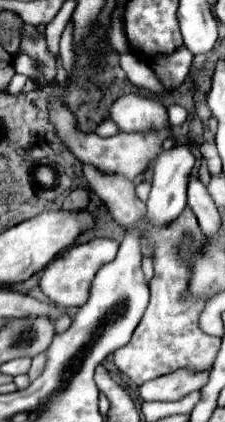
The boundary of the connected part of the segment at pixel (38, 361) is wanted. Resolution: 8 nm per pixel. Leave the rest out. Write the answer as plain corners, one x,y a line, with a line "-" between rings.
39,354
33,358
33,364
31,364
31,370
29,370
29,378
35,380
37,376
41,376
41,372
45,370
45,362
47,362
47,356
45,354

